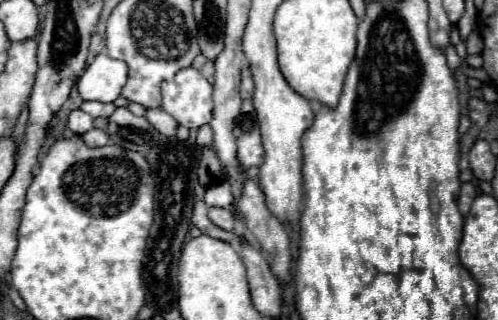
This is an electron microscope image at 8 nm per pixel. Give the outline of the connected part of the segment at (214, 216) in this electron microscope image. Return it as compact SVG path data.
M211 207L209 219L211 219L217 227L221 227L221 229L225 229L225 231L233 231L233 225L235 225L235 213L233 213L231 209Z

